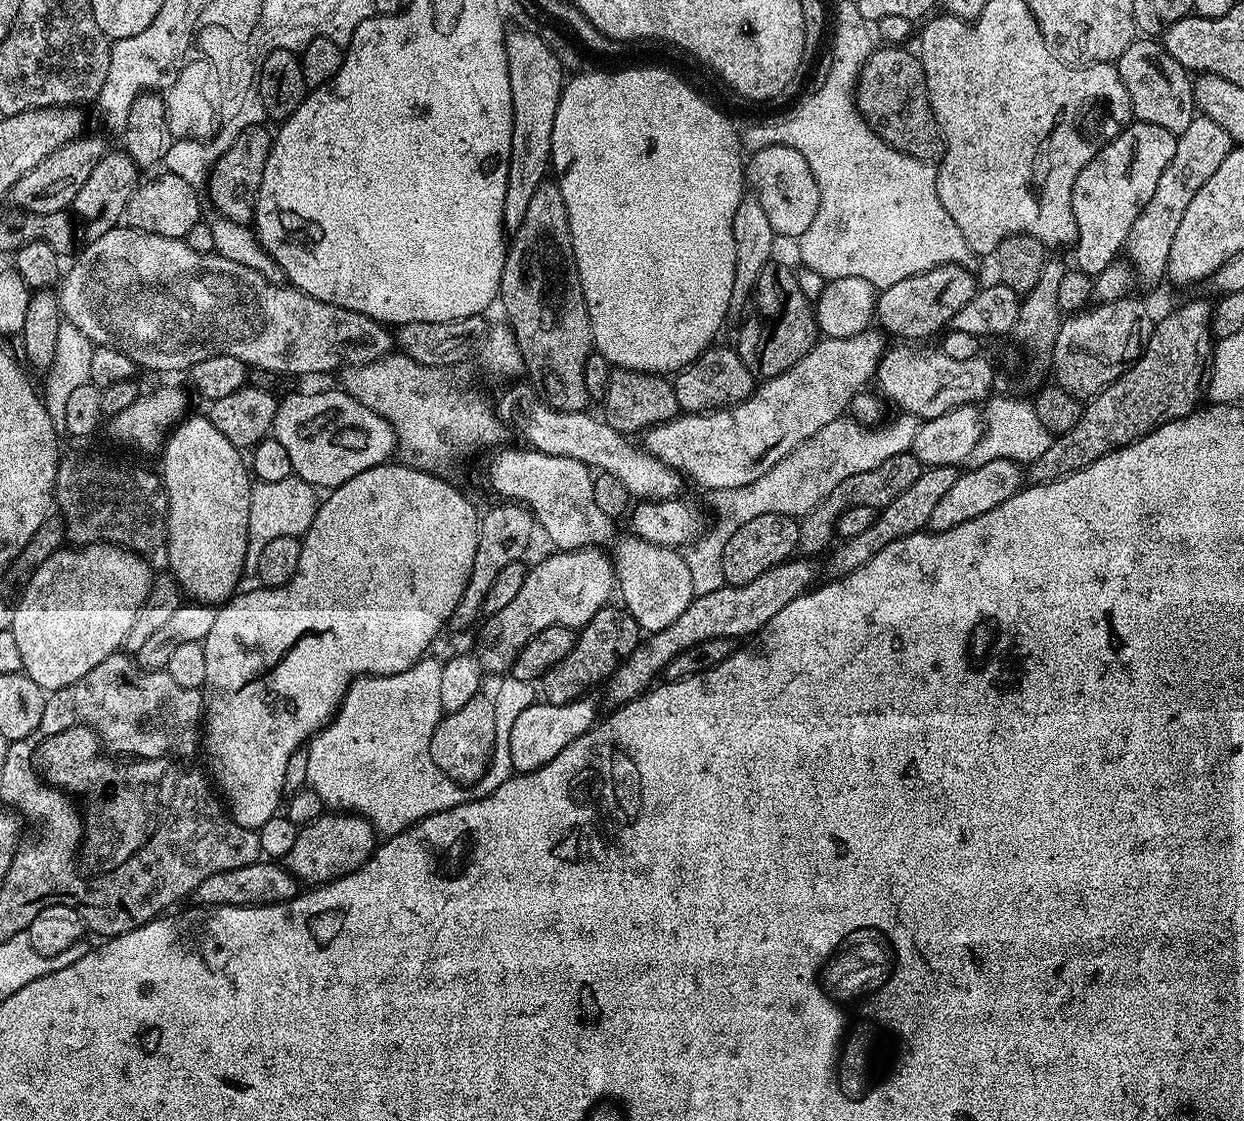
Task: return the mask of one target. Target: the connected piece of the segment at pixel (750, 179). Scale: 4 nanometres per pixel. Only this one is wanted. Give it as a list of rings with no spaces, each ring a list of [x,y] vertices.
[[[766,146],[751,153],[746,160],[746,184],[751,195],[762,202],[762,210],[766,210],[766,218],[770,218],[777,237],[800,237],[814,222],[814,214],[818,214],[818,182],[814,182],[806,158],[790,146]]]

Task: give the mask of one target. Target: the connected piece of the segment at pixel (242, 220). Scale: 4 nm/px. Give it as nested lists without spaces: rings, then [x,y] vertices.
[[[251,124],[234,138],[229,148],[216,159],[206,181],[208,196],[225,220],[245,226],[253,223],[252,214],[256,209],[256,195],[262,186],[262,174],[266,170],[266,158],[272,149],[271,131],[267,132],[264,124]]]

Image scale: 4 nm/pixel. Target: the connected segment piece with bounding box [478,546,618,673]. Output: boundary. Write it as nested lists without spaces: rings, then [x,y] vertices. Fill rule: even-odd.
[[[591,546],[575,548],[573,552],[553,551],[553,556],[540,560],[528,568],[526,578],[522,582],[522,590],[503,610],[491,617],[488,623],[488,645],[478,652],[478,659],[485,669],[492,672],[507,673],[516,655],[546,626],[566,626],[573,630],[584,627],[598,610],[609,603],[608,600],[618,588],[618,577],[613,557],[608,556],[603,547]]]

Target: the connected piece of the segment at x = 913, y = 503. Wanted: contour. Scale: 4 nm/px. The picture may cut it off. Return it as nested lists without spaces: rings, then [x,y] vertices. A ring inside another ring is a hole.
[[[950,466],[925,467],[921,471],[920,477],[905,492],[898,494],[898,498],[894,498],[894,502],[890,502],[885,508],[877,511],[874,526],[870,526],[864,533],[843,541],[839,545],[841,548],[832,556],[831,575],[839,578],[850,574],[861,568],[866,562],[870,562],[870,558],[874,558],[874,554],[878,554],[878,550],[886,550],[886,546],[890,546],[890,542],[898,542],[898,538],[906,538],[915,532],[925,531],[930,522],[930,514],[934,514],[938,501],[950,491],[950,486],[954,486],[957,475],[957,469]]]

